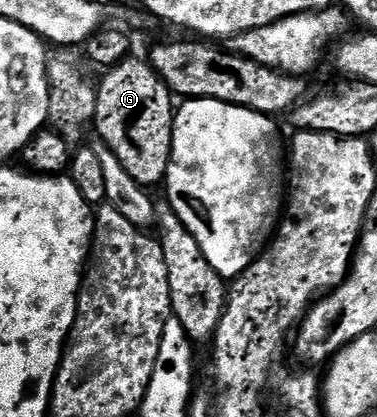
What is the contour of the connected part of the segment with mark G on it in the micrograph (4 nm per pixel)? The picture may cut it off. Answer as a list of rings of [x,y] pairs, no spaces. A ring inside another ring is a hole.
[[[130,55],[125,60],[113,66],[104,74],[105,78],[99,81],[97,85],[97,110],[93,116],[95,122],[95,130],[97,129],[96,136],[107,147],[111,147],[111,151],[115,153],[115,159],[119,159],[119,163],[123,163],[123,168],[131,175],[131,179],[135,179],[135,183],[144,185],[146,187],[154,187],[153,185],[160,186],[165,180],[167,171],[169,170],[169,164],[171,163],[171,147],[173,146],[173,115],[175,112],[175,97],[170,92],[168,86],[165,85],[163,79],[160,78],[149,64],[148,60],[144,56],[136,57],[136,55]]]

